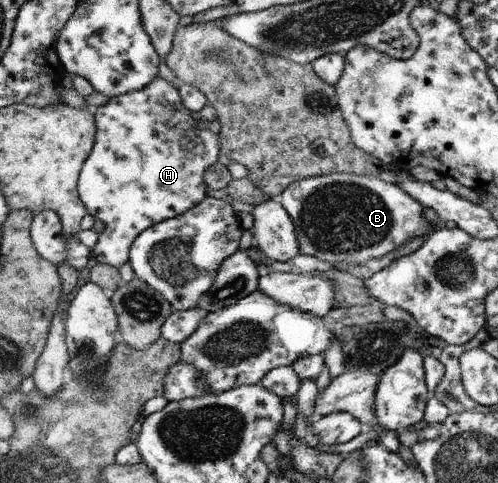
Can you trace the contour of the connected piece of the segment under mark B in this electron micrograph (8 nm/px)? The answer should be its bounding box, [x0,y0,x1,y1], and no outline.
[279,173,433,264]

